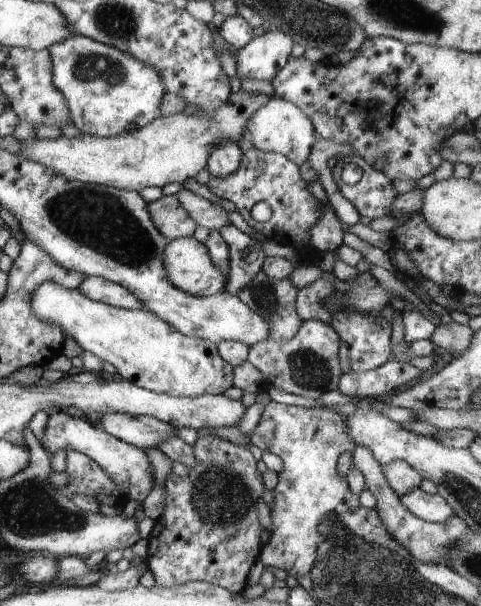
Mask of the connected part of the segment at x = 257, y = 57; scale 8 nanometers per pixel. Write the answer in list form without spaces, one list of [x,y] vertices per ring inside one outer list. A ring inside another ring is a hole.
[[[271,28],[262,36],[254,36],[237,52],[236,77],[239,80],[273,80],[291,58],[294,40]]]

